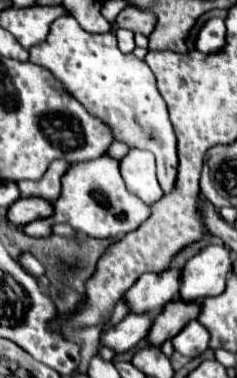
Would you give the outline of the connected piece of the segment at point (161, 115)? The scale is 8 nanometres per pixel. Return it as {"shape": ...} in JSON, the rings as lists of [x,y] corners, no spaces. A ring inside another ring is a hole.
{"shape":[[[64,16],[52,22],[46,42],[32,46],[30,62],[50,70],[54,78],[64,84],[68,94],[110,128],[116,142],[152,152],[156,156],[156,172],[162,190],[172,190],[178,168],[176,136],[156,78],[144,60],[138,60],[134,54],[122,54],[112,32],[90,34],[80,28],[76,18]]]}

